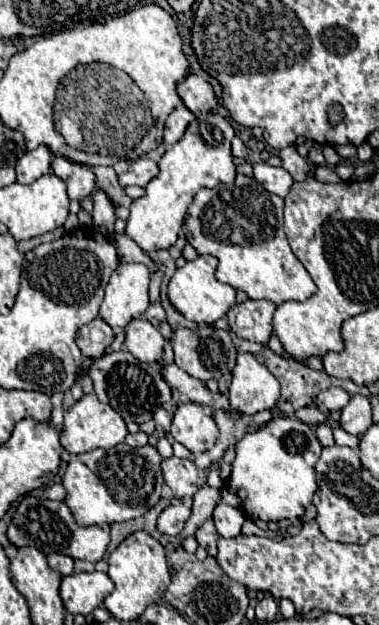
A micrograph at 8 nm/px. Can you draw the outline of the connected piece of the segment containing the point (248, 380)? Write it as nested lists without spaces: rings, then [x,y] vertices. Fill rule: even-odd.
[[[242,353],[232,369],[232,385],[228,401],[240,415],[254,415],[258,411],[274,409],[280,399],[280,383],[276,377],[256,361],[254,355]]]

